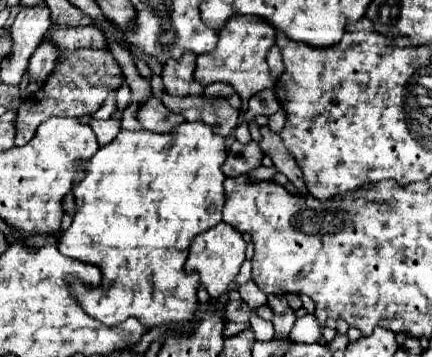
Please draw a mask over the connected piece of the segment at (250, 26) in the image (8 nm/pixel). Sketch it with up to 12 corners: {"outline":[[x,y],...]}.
{"outline":[[235,16],[215,52],[197,56],[201,86],[227,82],[247,100],[275,80],[267,52],[275,30]]}

